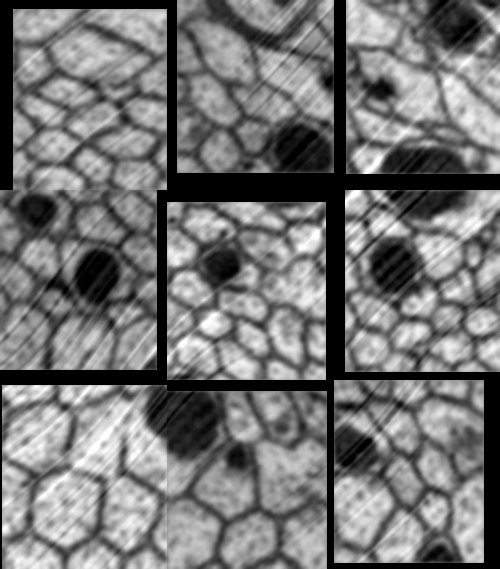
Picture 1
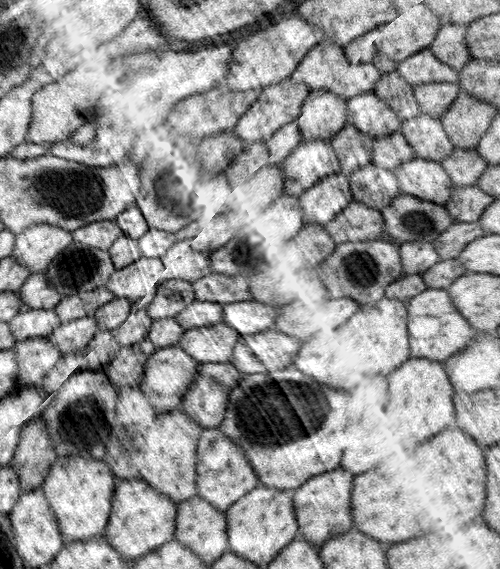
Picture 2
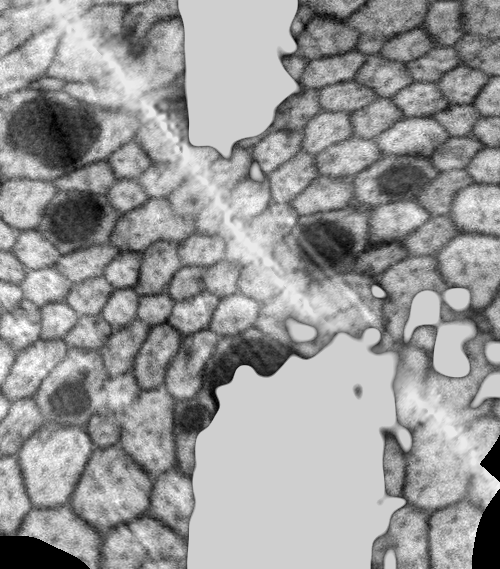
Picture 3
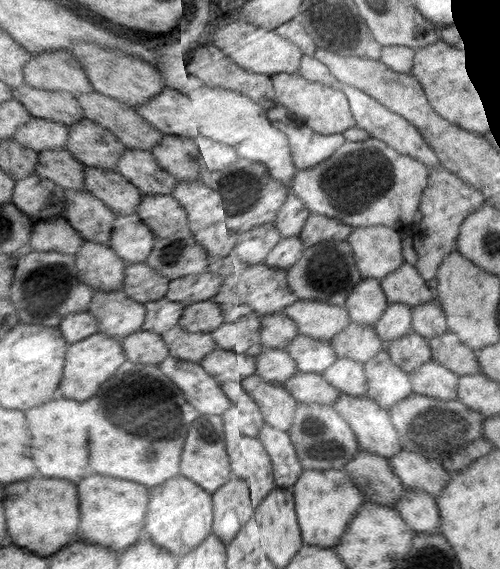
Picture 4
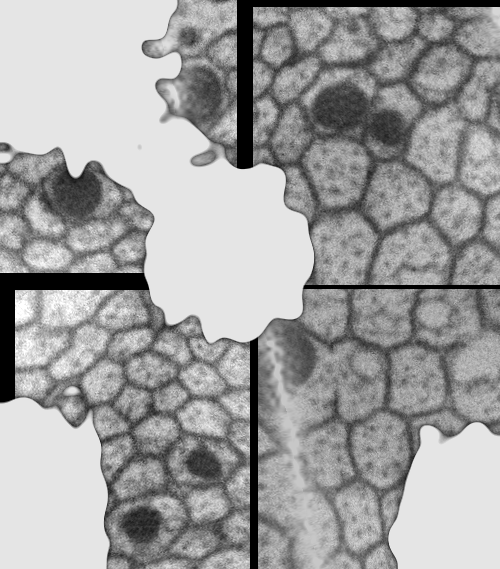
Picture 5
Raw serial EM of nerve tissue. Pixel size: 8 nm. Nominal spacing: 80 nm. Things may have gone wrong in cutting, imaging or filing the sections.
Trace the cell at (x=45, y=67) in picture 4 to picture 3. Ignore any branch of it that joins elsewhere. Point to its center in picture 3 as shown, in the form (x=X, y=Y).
(x=321, y=37)

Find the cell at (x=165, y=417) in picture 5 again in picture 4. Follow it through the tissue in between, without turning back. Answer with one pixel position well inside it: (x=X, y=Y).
(x=37, y=197)

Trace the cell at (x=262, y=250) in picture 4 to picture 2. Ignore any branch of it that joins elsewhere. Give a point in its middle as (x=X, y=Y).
(x=154, y=244)

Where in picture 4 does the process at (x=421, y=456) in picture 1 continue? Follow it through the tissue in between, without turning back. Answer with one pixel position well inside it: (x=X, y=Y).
(x=420, y=473)

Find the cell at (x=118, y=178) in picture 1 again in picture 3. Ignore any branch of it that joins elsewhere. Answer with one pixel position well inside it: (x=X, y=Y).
(x=323, y=131)

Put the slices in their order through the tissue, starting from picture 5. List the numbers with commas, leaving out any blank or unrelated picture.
5, 2, 1, 3, 4

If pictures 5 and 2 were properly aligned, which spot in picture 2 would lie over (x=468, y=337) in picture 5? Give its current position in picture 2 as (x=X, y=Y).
(x=462, y=342)

